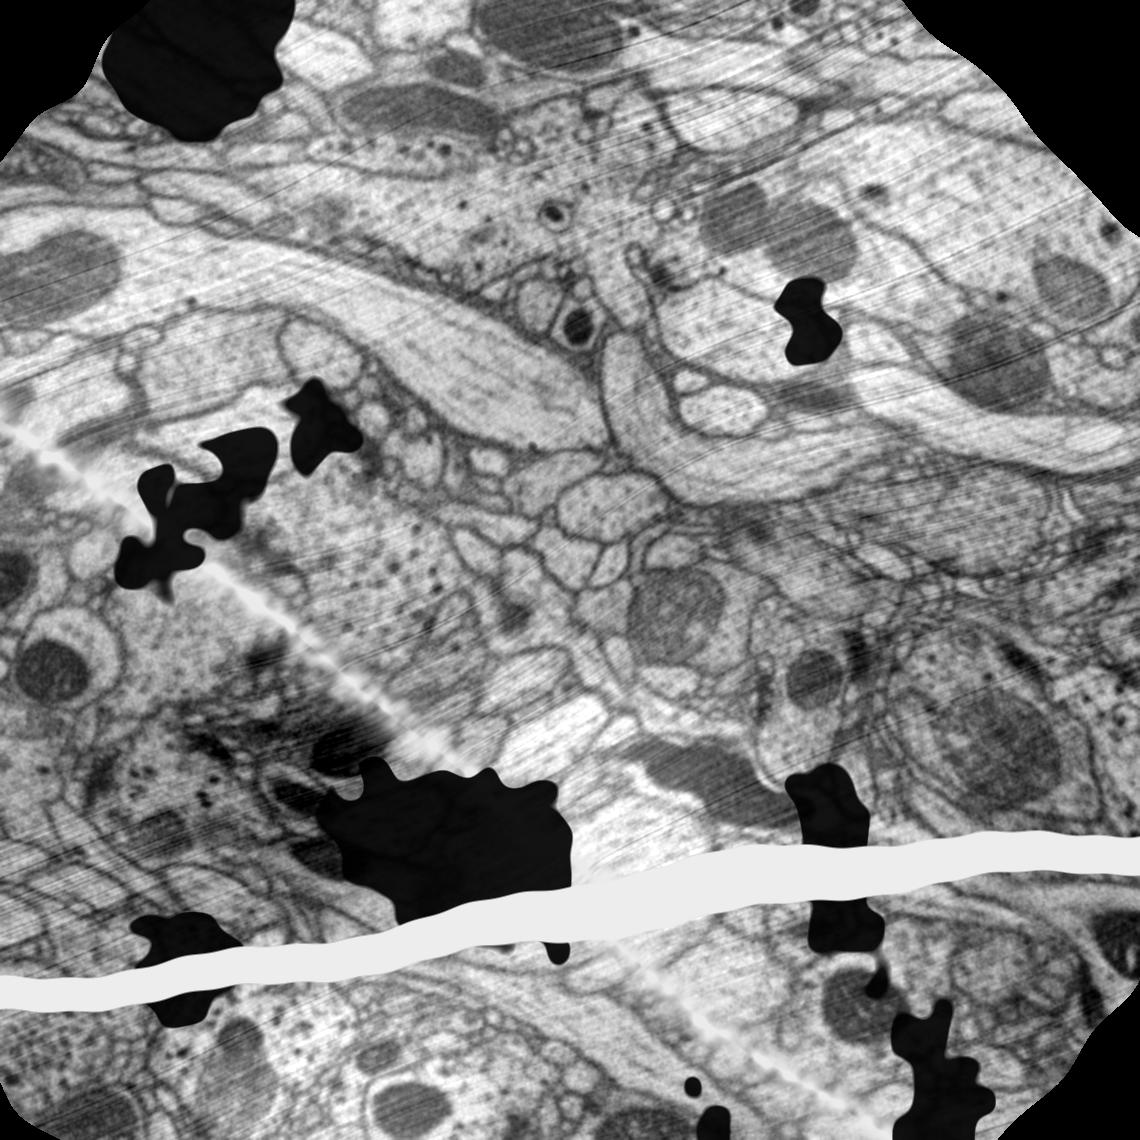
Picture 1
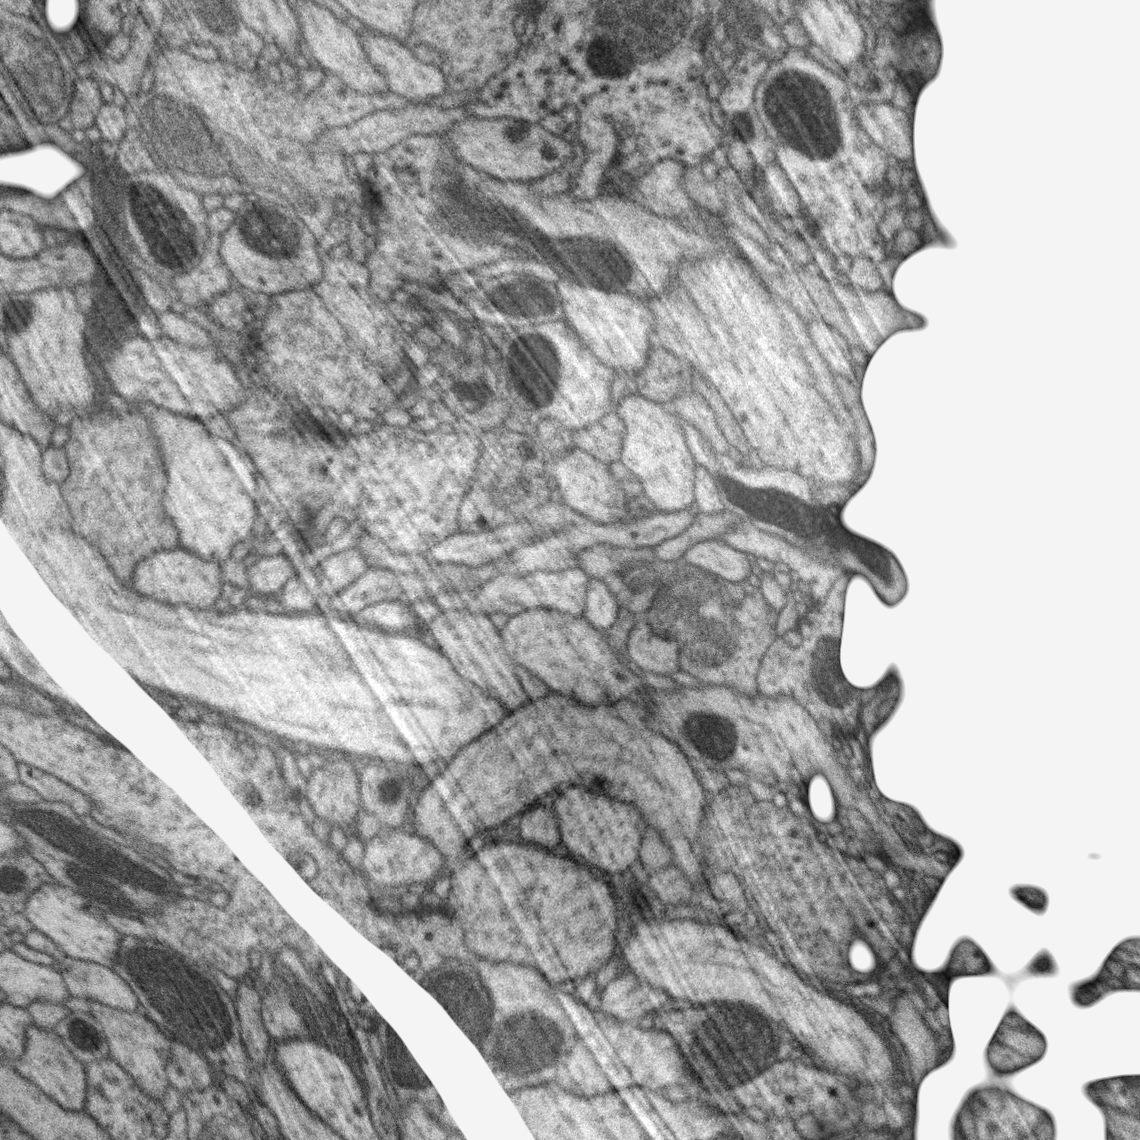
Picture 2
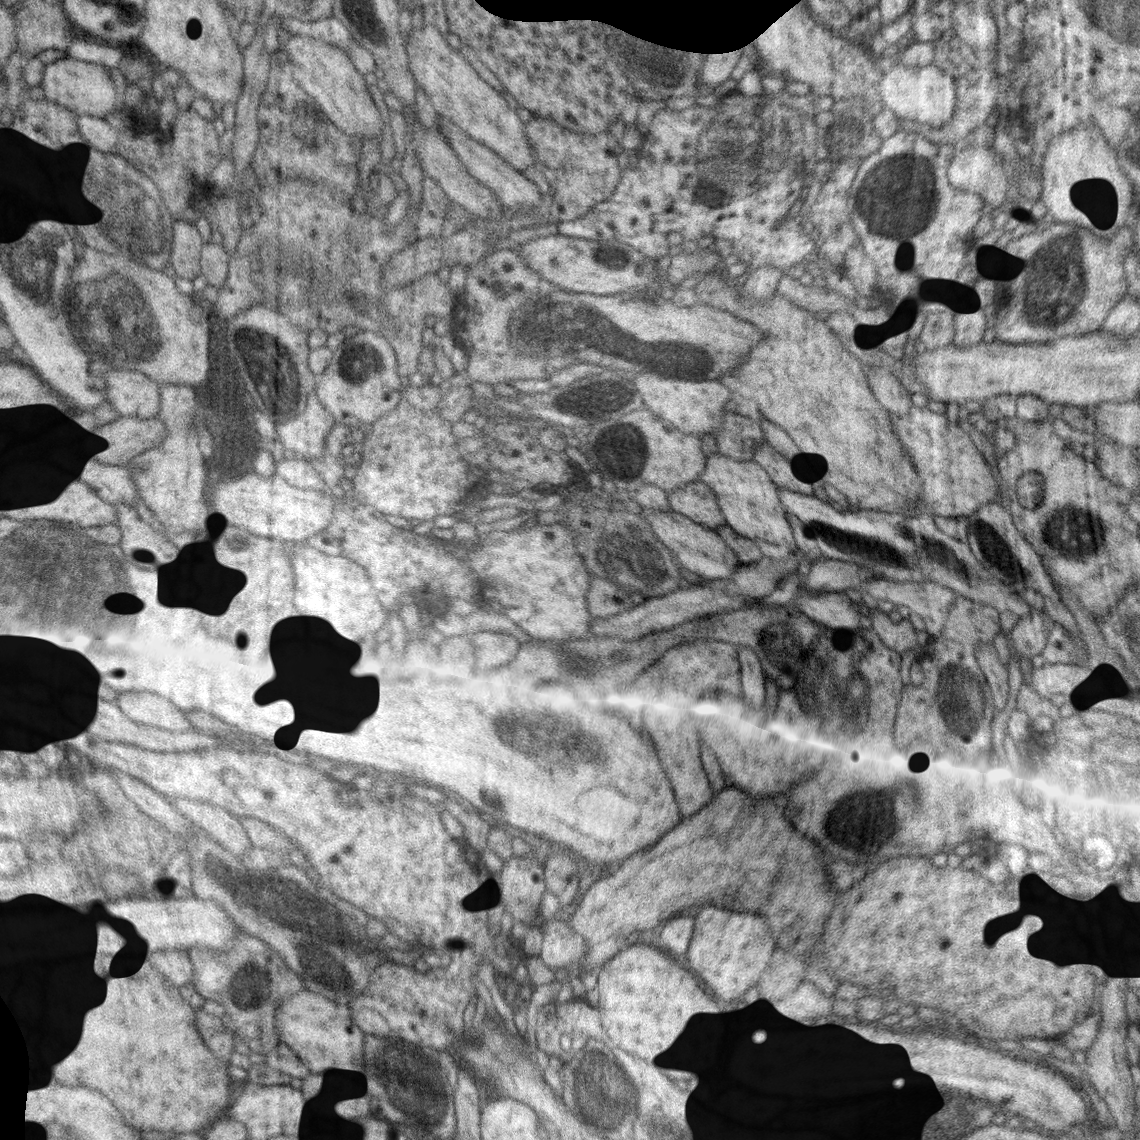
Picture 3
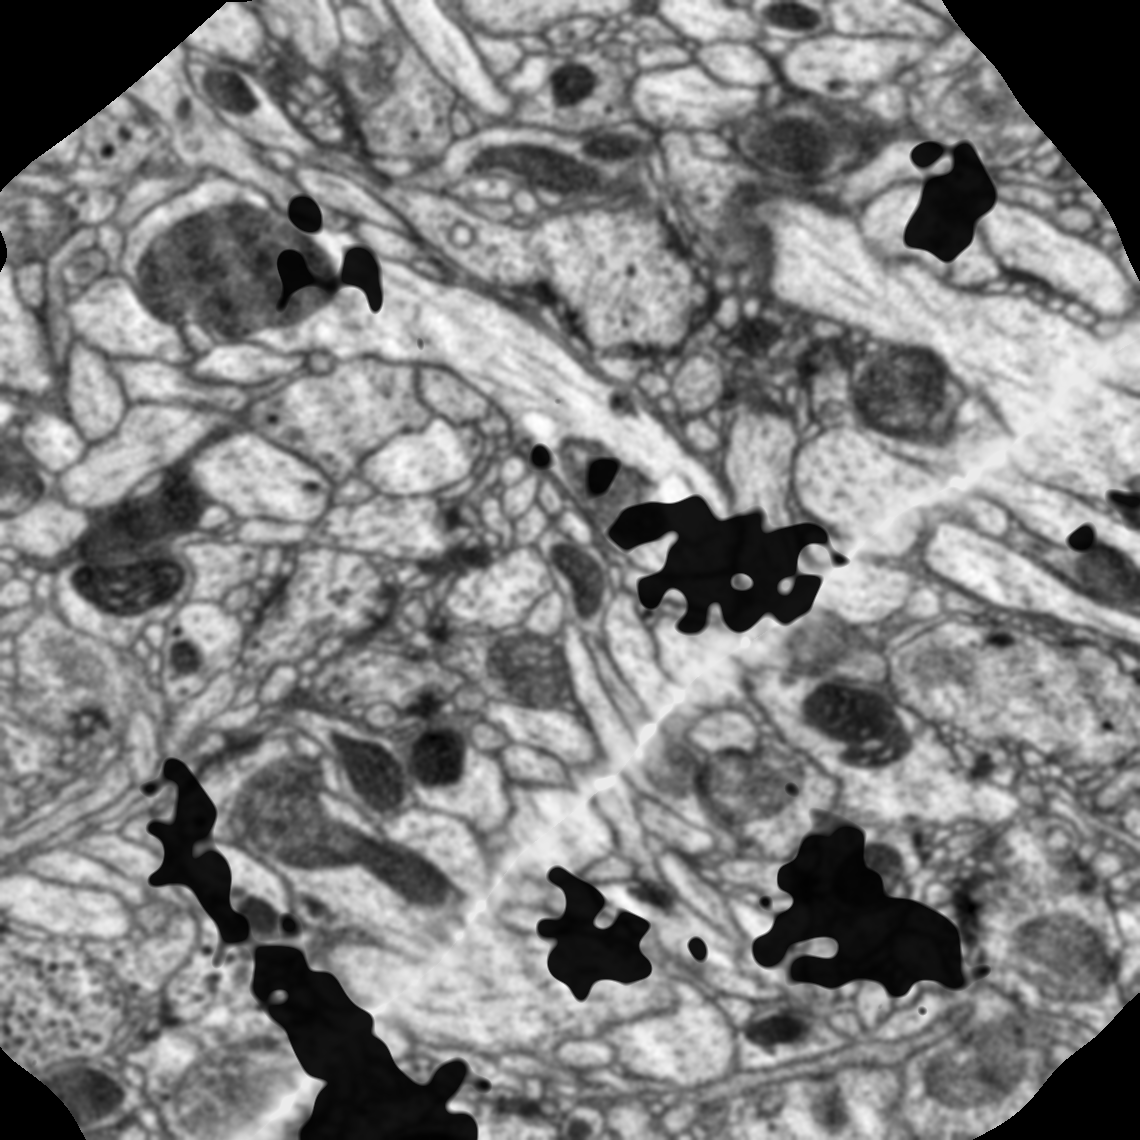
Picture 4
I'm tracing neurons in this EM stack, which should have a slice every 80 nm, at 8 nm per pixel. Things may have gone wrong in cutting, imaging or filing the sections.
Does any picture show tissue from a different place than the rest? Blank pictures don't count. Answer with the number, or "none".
none

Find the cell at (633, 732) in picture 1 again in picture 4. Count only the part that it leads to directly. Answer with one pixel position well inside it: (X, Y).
(614, 868)

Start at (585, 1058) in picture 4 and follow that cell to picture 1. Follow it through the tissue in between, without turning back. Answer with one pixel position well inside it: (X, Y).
(603, 973)

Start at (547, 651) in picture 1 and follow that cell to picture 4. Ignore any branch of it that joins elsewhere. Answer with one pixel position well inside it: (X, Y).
(566, 737)

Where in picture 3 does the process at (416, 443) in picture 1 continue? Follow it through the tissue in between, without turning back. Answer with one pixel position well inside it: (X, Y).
(496, 647)

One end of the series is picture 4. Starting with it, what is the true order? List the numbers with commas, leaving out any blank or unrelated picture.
4, 3, 2, 1

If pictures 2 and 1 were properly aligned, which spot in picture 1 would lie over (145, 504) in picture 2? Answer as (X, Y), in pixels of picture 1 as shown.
(235, 377)

